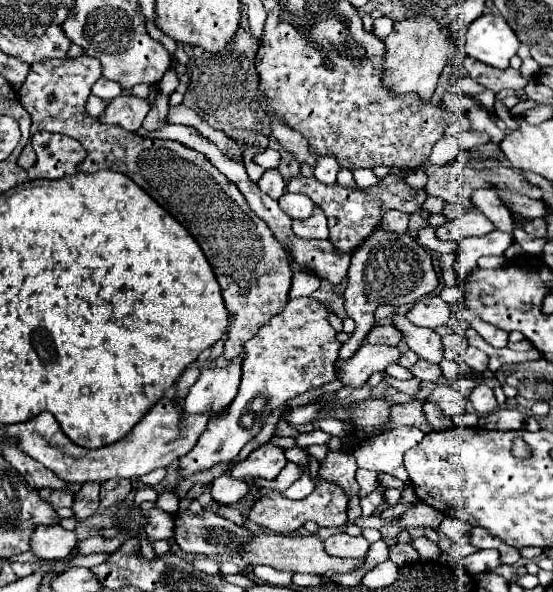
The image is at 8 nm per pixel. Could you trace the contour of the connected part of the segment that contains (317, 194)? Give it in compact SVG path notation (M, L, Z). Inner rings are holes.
M391 167L391 173L383 177L375 187L363 187L357 191L349 191L349 187L341 187L339 183L325 185L325 183L319 183L315 177L305 177L301 173L289 181L287 189L291 193L303 193L311 197L311 201L327 213L329 241L341 253L353 253L363 243L363 239L367 239L369 233L373 233L373 229L381 223L381 217L385 211L397 209L401 213L411 215L419 211L423 201L427 199L427 193L423 189L413 189L405 183L405 169L401 167Z

